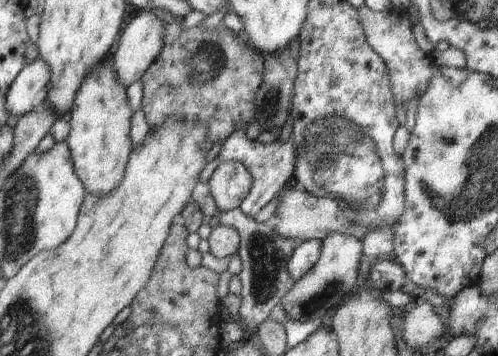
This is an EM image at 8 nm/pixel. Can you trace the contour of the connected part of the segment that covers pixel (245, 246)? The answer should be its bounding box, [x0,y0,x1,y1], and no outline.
[191,182,295,335]

